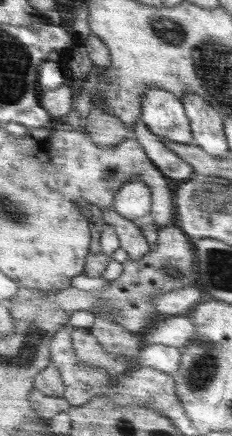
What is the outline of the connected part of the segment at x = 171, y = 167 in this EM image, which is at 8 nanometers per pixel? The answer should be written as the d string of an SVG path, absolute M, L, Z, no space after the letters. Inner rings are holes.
M142 120L134 123L132 132L134 134L132 138L138 139L138 142L144 146L145 152L149 153L150 160L157 164L157 168L163 174L179 183L194 178L196 172L192 166L165 146L162 139L152 134Z

